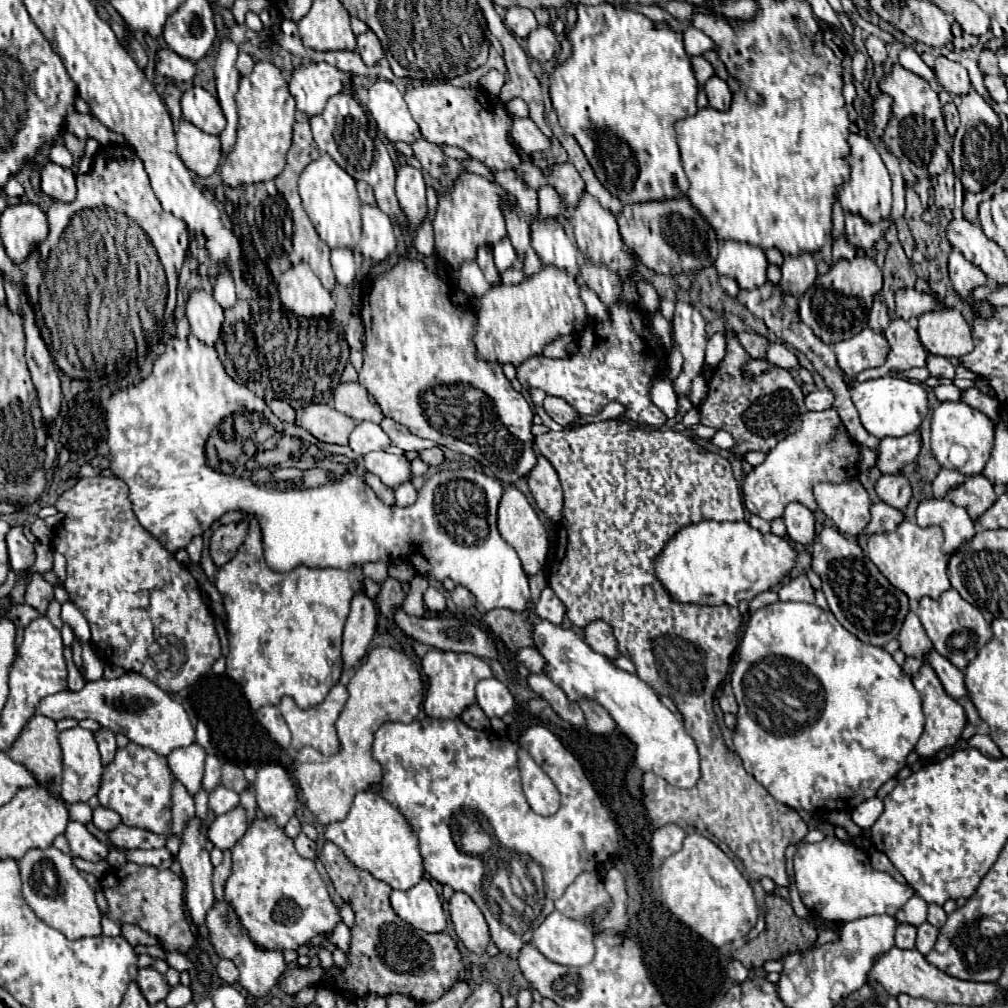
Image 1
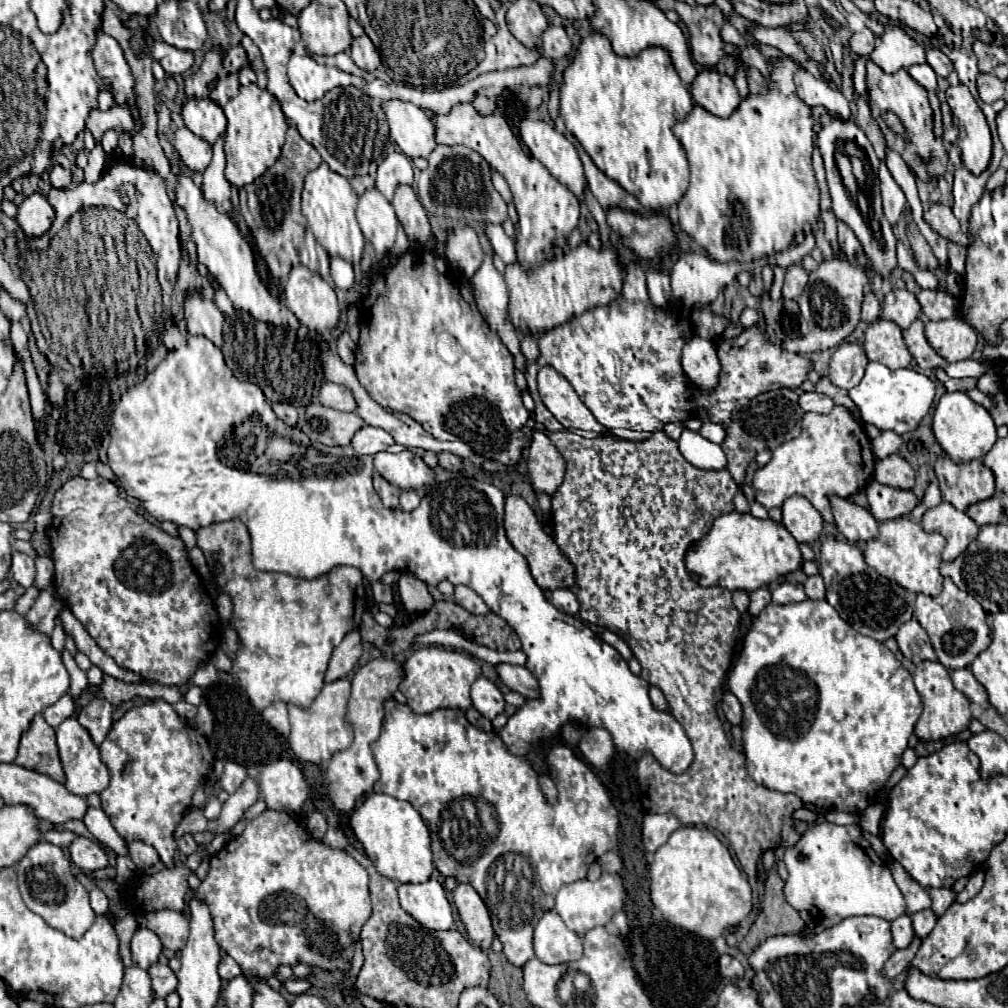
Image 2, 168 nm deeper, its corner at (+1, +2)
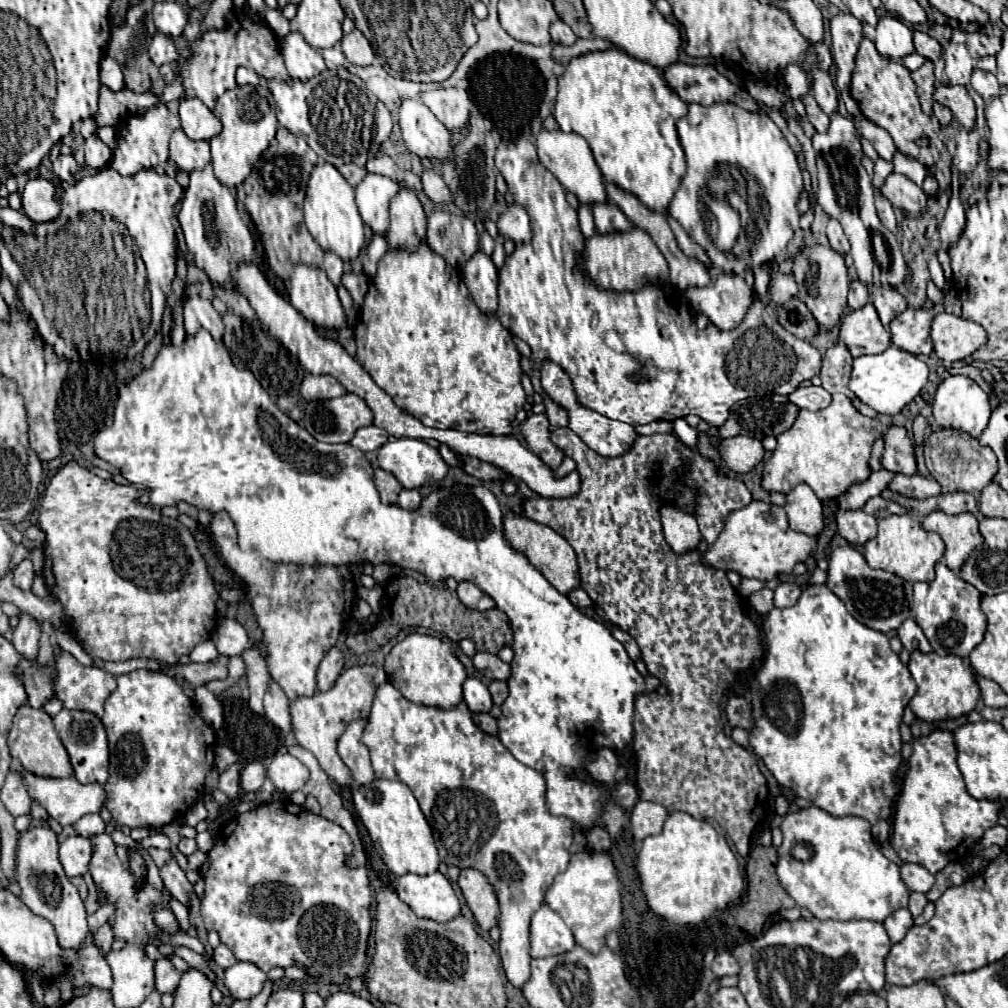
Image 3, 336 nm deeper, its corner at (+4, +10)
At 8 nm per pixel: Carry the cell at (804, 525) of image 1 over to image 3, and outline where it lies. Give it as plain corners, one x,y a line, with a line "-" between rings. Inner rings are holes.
805,483
797,485
787,493
785,513
789,517
789,527
805,535
819,535
823,529
823,505

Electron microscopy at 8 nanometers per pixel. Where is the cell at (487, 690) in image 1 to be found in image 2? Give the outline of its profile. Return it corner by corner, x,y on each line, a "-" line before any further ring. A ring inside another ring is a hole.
478,677
474,681
470,697
472,697
474,709
478,709
486,719
494,719
498,713
504,711
504,705
506,705
500,689
486,677

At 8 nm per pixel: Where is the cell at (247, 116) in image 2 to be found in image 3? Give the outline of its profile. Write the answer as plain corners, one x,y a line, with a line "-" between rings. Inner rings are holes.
250,85
237,86
237,89
225,91
217,99
213,113
223,123
223,131
209,141
215,177
227,187
237,187
247,179
255,161
261,157
261,153
269,147
269,143
275,137
275,131
277,131
275,101
267,87
263,89
263,87

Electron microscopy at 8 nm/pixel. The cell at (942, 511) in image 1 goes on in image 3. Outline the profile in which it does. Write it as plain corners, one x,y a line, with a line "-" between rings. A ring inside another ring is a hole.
937,509
923,519
923,527
941,535
941,539
945,541
945,563
953,571
959,571
967,555
983,543
973,513
947,515

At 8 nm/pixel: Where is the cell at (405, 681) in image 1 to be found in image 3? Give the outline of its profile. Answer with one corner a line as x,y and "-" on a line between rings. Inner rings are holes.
357,719
351,725
347,725
345,733
339,739
339,757
351,771
353,789
359,789
361,785
367,785
375,779
373,765
369,759
369,749
361,743
361,735
365,731
367,719

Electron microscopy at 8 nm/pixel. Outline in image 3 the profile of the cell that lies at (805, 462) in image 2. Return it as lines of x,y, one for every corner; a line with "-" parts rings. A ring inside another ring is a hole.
835,393
829,407
821,411
799,411
795,425
777,437
777,447
763,467
761,485
769,493
789,493
795,485
807,483
819,499
839,497
851,485
859,485
869,479
869,455
875,439
879,437
879,419
863,417
847,395

